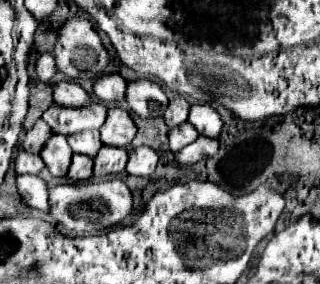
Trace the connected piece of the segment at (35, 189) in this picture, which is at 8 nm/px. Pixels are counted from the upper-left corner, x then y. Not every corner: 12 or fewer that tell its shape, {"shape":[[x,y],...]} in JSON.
{"shape":[[16,175],[28,207],[48,211],[48,187],[38,175]]}

